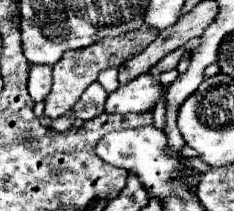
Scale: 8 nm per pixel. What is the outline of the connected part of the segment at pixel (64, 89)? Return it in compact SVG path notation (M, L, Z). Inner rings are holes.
M143 25L143 29L137 29L133 33L125 33L121 37L111 37L105 41L97 41L85 49L73 49L73 51L65 53L65 57L61 57L61 61L53 67L53 89L45 99L45 115L49 115L51 119L65 115L75 105L75 101L81 97L81 93L93 81L97 81L97 75L103 69L119 67L129 57L135 57L153 41L153 37L157 37L157 33L153 33L153 29L149 29L149 25Z

